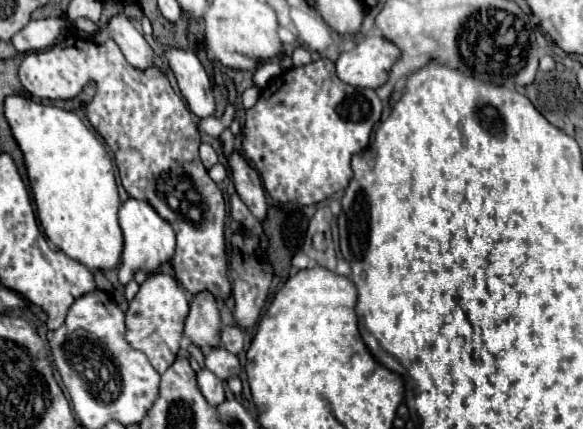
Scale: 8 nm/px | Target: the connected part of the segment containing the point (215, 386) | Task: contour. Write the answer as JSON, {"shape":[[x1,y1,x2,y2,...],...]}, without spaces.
{"shape":[[206,367,200,369,196,377,198,377,198,387,200,387,204,399,214,407,220,405,224,401,224,383]]}

